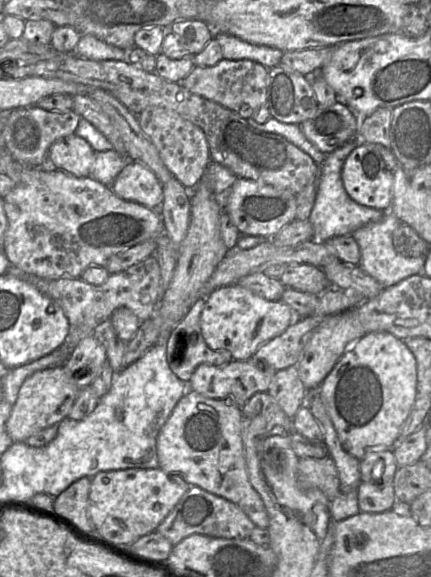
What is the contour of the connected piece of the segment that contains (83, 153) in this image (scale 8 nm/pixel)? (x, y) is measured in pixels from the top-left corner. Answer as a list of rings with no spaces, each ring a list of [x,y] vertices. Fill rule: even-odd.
[[[74,133],[56,140],[47,159],[54,169],[82,178],[91,176],[94,156],[90,144]]]

